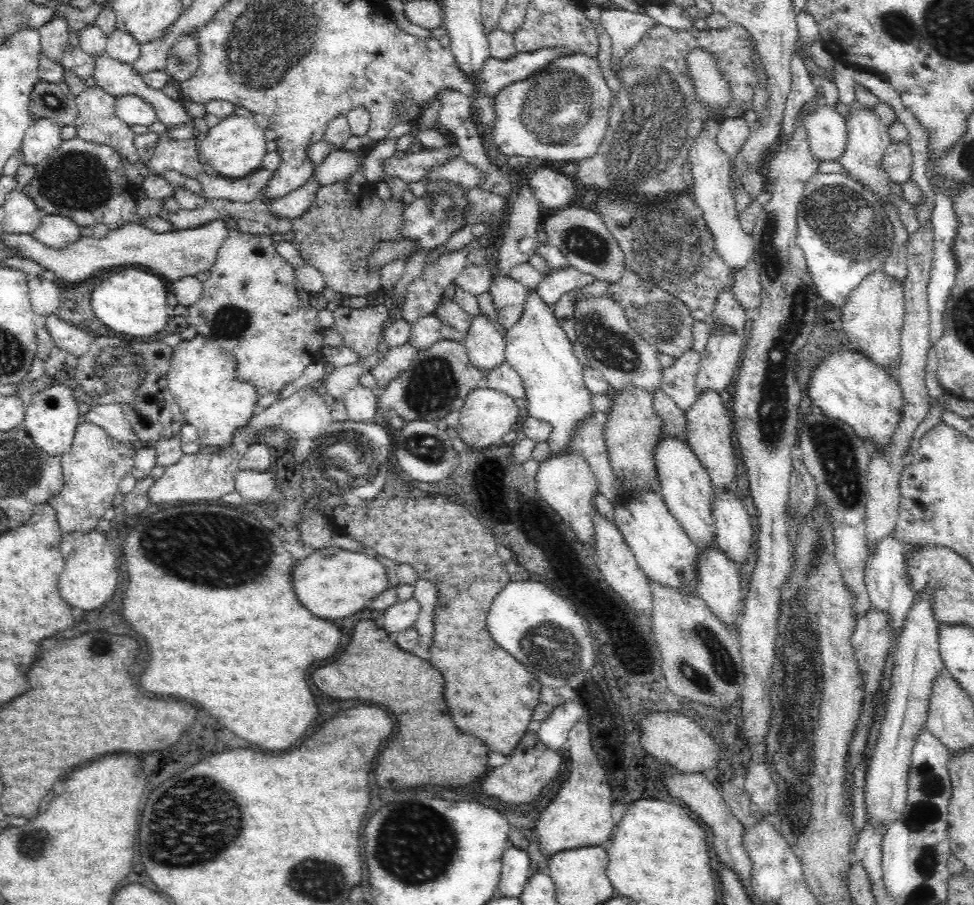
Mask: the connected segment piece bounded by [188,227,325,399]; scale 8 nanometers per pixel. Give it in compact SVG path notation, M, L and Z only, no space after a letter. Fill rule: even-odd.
M235 227L232 228L228 238L226 238L222 246L218 249L216 262L210 269L210 277L202 284L203 290L200 298L194 304L190 305L188 310L188 322L190 322L190 325L194 326L197 333L219 342L222 350L232 354L237 362L235 370L236 380L256 390L256 398L258 399L270 393L280 393L284 386L288 386L298 380L304 374L304 370L308 368L309 364L323 359L322 350L324 350L325 346L324 336L322 336L322 331L325 328L320 325L317 319L318 310L311 305L311 294L304 290L300 282L297 281L292 265L283 256L280 256L280 253L274 248L273 243L273 240L268 235L255 235L240 232Z

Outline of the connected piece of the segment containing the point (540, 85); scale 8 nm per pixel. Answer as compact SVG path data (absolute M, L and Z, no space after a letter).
M584 53L558 56L542 70L534 72L526 80L505 86L496 96L496 122L493 142L499 152L509 156L524 156L532 160L578 161L594 157L609 126L609 112L613 94L606 84L604 74L595 57Z

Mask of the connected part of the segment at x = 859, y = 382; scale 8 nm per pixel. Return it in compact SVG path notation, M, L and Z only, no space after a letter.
M831 349L831 352L812 370L810 374L808 392L809 399L816 405L822 414L833 419L841 420L854 429L854 432L863 440L872 440L875 446L884 447L890 442L890 436L896 428L896 422L902 416L902 406L905 401L903 390L888 370L878 366L870 358L856 349Z

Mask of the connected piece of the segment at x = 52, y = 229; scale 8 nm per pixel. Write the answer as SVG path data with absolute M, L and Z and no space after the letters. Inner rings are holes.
M43 214L32 236L43 245L59 251L60 248L66 248L81 237L80 225L65 216Z

